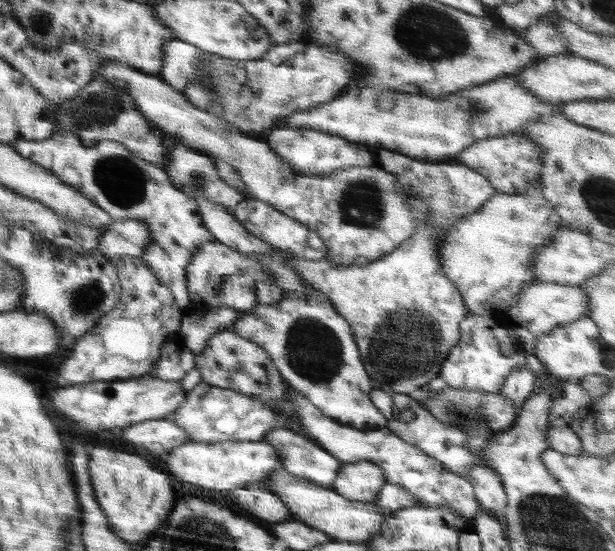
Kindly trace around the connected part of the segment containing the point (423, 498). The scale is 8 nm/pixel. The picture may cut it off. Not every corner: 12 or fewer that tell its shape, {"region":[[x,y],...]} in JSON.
{"region":[[286,384],[309,438],[343,464],[373,462],[425,507],[473,523],[467,476],[391,430],[334,422]]}

